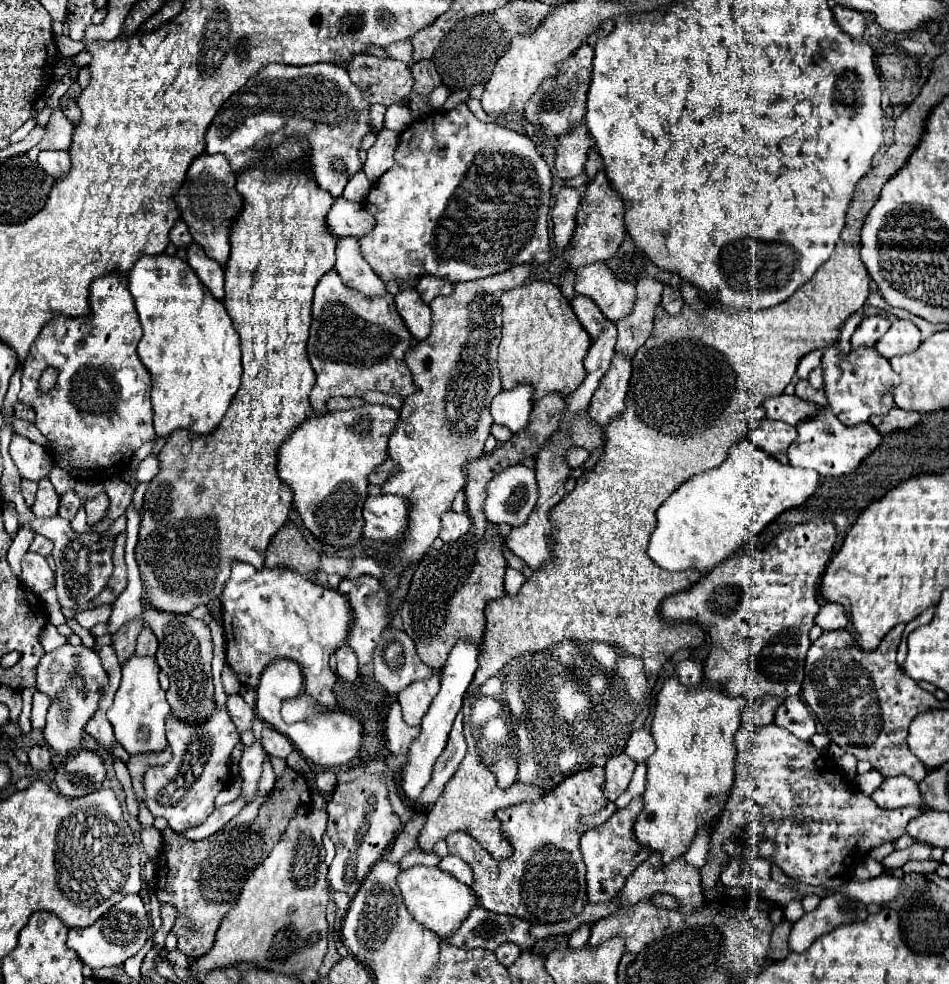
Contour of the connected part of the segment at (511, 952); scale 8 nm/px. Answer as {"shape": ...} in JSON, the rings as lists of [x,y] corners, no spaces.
{"shape":[[[506,943],[506,945],[500,945],[500,947],[496,949],[496,959],[498,959],[498,963],[502,963],[504,967],[510,967],[510,965],[518,959],[518,955],[520,955],[520,947],[514,945],[514,943]]]}

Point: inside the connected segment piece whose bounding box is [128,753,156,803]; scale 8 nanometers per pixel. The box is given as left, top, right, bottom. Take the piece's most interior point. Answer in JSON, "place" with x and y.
{"place":[138,764]}

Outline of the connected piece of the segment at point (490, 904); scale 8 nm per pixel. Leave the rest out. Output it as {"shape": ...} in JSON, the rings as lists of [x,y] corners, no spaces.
{"shape":[[[590,767],[590,769],[584,769],[580,773],[566,777],[556,789],[552,789],[538,801],[514,805],[514,807],[508,807],[506,811],[502,811],[500,813],[502,831],[514,845],[514,855],[508,859],[490,857],[488,851],[474,837],[470,837],[466,833],[460,833],[460,831],[452,833],[446,839],[450,855],[464,859],[472,867],[474,883],[470,889],[474,891],[478,905],[482,905],[484,909],[488,909],[492,913],[506,913],[506,915],[526,919],[532,925],[534,923],[558,923],[558,921],[566,921],[570,917],[574,917],[574,915],[580,915],[584,905],[588,903],[586,867],[584,867],[582,853],[580,853],[580,837],[588,829],[606,823],[616,811],[616,805],[604,797],[602,783],[604,783],[604,769]]]}

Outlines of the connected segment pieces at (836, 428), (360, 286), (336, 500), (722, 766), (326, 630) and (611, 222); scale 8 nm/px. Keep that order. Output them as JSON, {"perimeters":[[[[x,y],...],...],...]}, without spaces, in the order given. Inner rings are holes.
{"perimeters":[[[[822,407],[814,419],[802,421],[798,425],[798,437],[788,447],[788,461],[792,467],[816,469],[820,477],[840,477],[852,473],[880,443],[880,433],[870,425],[848,427],[838,421],[830,407]]],[[[356,237],[338,239],[336,243],[336,273],[346,283],[366,297],[380,297],[386,293],[384,281],[372,271],[372,267],[360,255],[360,245]]],[[[364,405],[364,407],[358,407],[358,409],[348,409],[348,411],[340,411],[340,413],[326,413],[322,417],[310,417],[306,419],[300,427],[296,427],[292,433],[290,433],[290,439],[286,439],[278,451],[278,475],[280,479],[290,487],[292,495],[294,495],[294,509],[300,513],[300,519],[304,523],[304,527],[324,545],[330,545],[330,547],[336,547],[336,549],[346,549],[346,547],[352,547],[356,545],[360,539],[362,539],[362,507],[364,507],[364,501],[368,499],[368,475],[388,459],[388,439],[390,435],[394,433],[394,427],[398,423],[398,411],[386,407],[386,405]]],[[[670,677],[658,693],[652,719],[652,737],[656,751],[646,761],[646,791],[642,795],[644,809],[636,819],[634,835],[642,843],[642,847],[662,855],[662,865],[668,865],[672,859],[680,857],[690,847],[694,835],[698,833],[698,827],[702,823],[710,823],[710,819],[716,819],[716,815],[722,813],[734,785],[734,735],[740,727],[744,705],[744,697],[728,697],[720,689],[716,691],[706,683],[698,685],[696,689],[686,689],[678,681],[678,677]]],[[[242,561],[232,563],[232,575],[220,597],[224,609],[224,637],[226,637],[226,663],[238,675],[240,683],[256,687],[264,667],[274,659],[296,661],[304,675],[304,695],[312,697],[322,709],[334,709],[334,683],[336,675],[328,665],[330,655],[346,643],[350,631],[350,603],[334,589],[316,585],[314,581],[290,571],[290,569],[262,569],[256,571],[252,565]]],[[[598,171],[590,183],[586,183],[584,197],[580,201],[580,209],[576,213],[576,229],[570,239],[570,245],[562,253],[562,261],[568,269],[578,269],[582,265],[608,261],[624,241],[624,205],[616,191],[612,191],[604,171]]]]}

